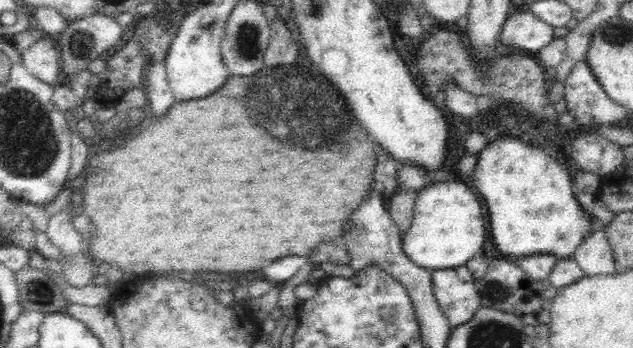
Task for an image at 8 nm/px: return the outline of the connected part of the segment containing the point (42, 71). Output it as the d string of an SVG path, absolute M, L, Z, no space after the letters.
M50 37L35 40L32 45L21 54L24 66L42 82L50 85L57 84L58 74L61 72L61 51L58 44Z

